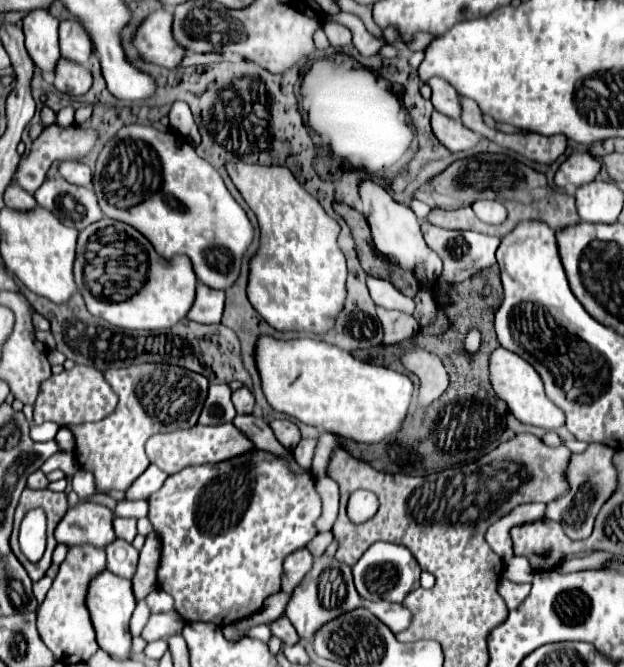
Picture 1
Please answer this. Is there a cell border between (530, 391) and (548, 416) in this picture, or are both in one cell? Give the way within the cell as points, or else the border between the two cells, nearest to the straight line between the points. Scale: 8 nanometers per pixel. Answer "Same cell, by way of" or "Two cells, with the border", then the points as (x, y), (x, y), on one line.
Same cell, by way of (534, 406)

